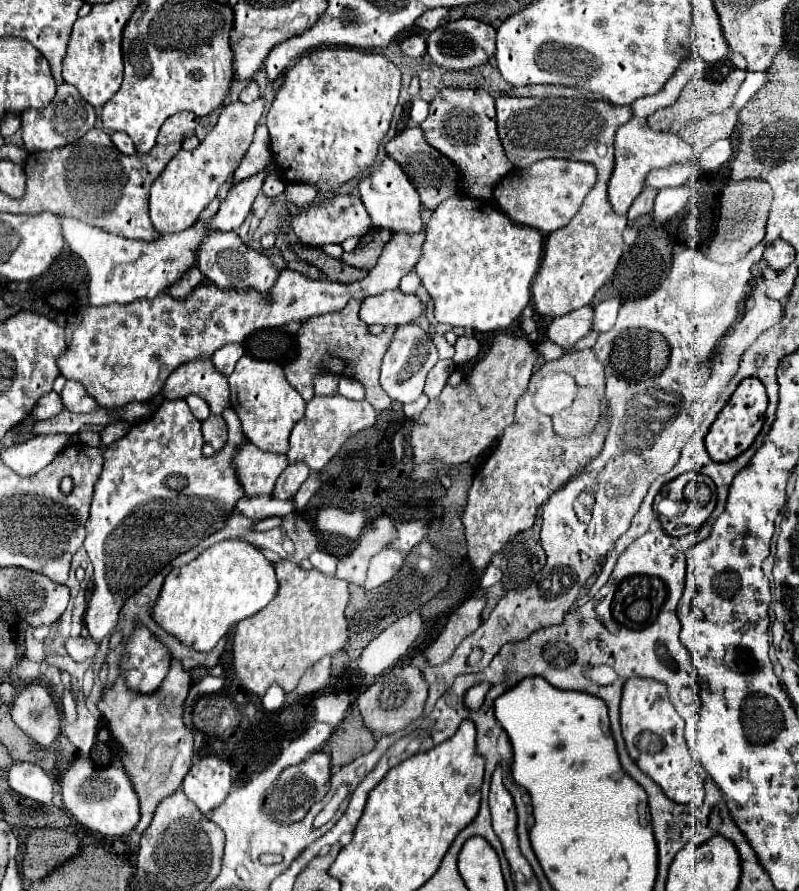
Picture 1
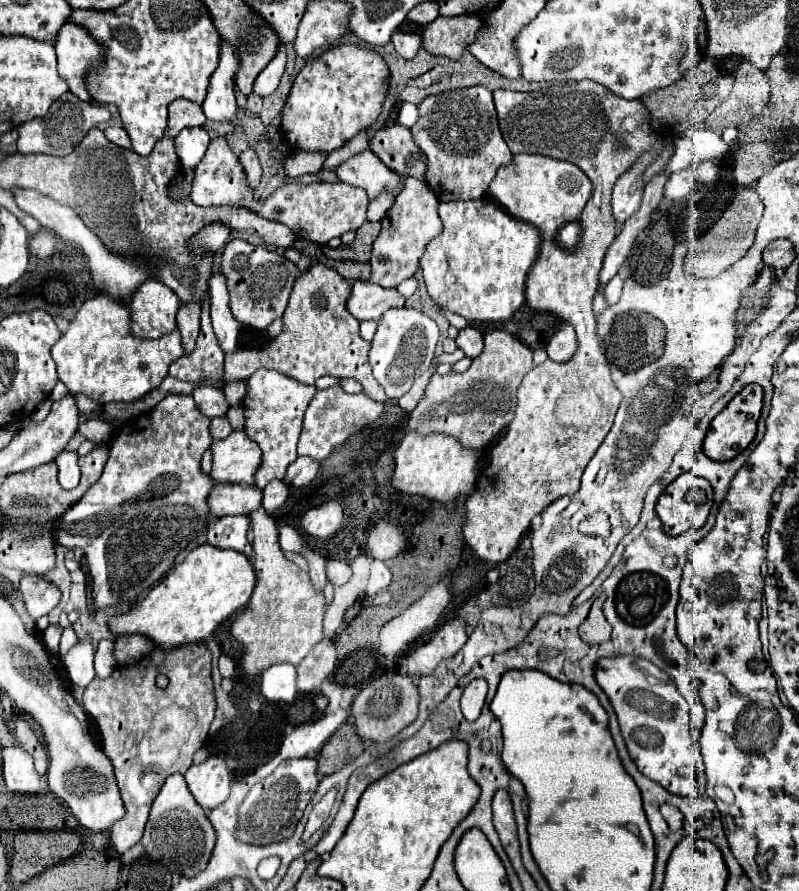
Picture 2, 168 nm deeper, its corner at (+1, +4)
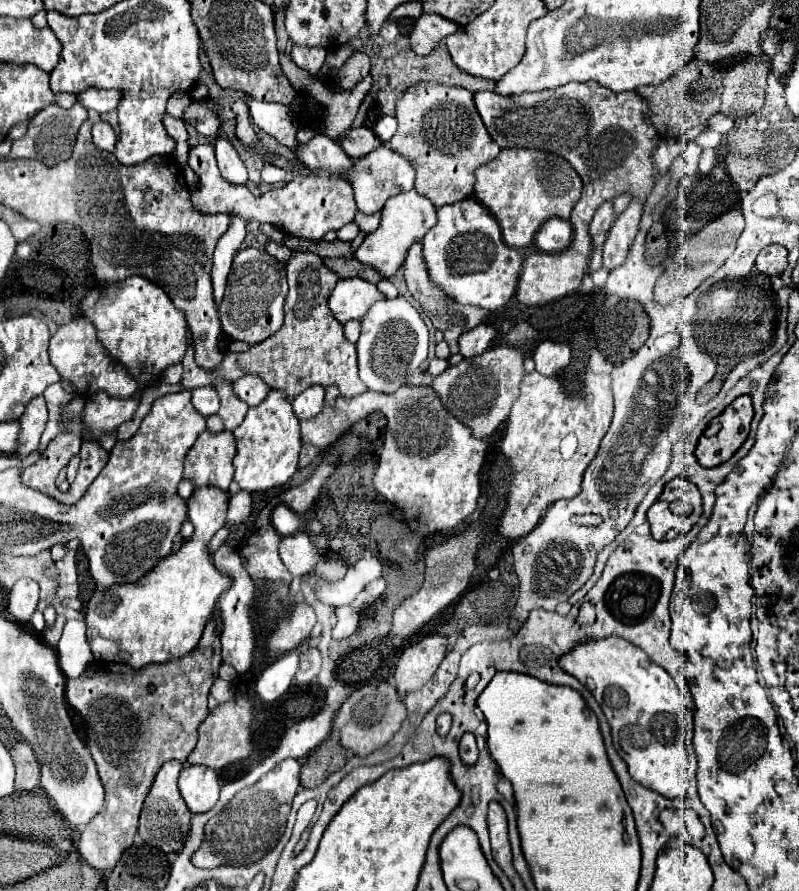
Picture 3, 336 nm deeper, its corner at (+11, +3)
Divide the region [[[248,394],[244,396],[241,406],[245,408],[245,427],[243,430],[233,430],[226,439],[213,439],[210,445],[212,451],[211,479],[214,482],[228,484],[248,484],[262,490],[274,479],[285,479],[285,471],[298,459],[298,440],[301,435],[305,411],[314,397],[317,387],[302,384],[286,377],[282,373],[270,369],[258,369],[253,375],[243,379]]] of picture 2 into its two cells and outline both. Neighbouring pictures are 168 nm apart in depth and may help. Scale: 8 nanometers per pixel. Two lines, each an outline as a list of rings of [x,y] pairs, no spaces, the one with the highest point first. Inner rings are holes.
[[[258,369],[243,379],[248,394],[241,406],[245,408],[244,433],[262,450],[260,468],[254,474],[254,486],[262,490],[274,479],[285,479],[285,471],[298,459],[298,440],[301,435],[305,411],[314,397],[317,387],[302,384],[270,369]]]
[[[233,430],[226,439],[213,439],[209,448],[212,451],[210,475],[214,482],[254,485],[254,474],[260,468],[262,450],[243,430]]]

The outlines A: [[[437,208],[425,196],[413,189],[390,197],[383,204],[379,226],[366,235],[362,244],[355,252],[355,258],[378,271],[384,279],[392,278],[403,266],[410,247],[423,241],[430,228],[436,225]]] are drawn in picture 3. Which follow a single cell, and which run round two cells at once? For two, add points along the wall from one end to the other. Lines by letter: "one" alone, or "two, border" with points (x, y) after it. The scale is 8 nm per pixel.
A: one

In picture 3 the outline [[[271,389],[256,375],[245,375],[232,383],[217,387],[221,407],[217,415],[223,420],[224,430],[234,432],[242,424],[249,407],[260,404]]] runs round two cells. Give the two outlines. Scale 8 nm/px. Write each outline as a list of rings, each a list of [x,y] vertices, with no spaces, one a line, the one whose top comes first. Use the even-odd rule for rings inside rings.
[[[245,375],[231,383],[234,394],[246,402],[248,407],[260,404],[271,390],[264,381],[256,375]]]
[[[221,383],[217,387],[220,397],[221,407],[217,415],[223,420],[224,430],[234,432],[242,424],[248,410],[248,404],[237,398],[234,394],[231,383]]]

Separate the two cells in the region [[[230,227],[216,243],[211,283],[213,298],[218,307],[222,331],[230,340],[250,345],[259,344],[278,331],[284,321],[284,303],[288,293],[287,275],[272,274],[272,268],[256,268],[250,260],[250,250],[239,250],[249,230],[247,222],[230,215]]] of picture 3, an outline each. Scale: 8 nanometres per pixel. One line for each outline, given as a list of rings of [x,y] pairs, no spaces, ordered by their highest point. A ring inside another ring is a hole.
[[[230,215],[230,219],[230,227],[216,243],[213,255],[211,283],[216,307],[219,307],[222,303],[233,258],[239,252],[240,245],[245,240],[246,233],[249,230],[244,219],[236,215]]]
[[[250,250],[235,254],[222,303],[218,307],[222,331],[230,340],[259,344],[278,331],[284,321],[284,303],[288,293],[287,275],[272,274],[272,268],[256,268]]]

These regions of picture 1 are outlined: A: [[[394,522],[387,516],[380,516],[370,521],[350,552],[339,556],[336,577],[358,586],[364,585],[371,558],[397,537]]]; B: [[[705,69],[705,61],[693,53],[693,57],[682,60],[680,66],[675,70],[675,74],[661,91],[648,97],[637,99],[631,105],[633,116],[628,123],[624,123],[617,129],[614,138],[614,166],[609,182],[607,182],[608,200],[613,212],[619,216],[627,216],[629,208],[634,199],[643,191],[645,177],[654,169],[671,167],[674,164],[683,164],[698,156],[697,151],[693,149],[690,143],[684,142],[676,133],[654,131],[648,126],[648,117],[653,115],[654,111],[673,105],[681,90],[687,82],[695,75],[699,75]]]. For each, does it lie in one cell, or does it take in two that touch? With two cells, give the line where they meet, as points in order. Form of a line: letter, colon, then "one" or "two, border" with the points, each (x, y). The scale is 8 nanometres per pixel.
A: one
B: one

